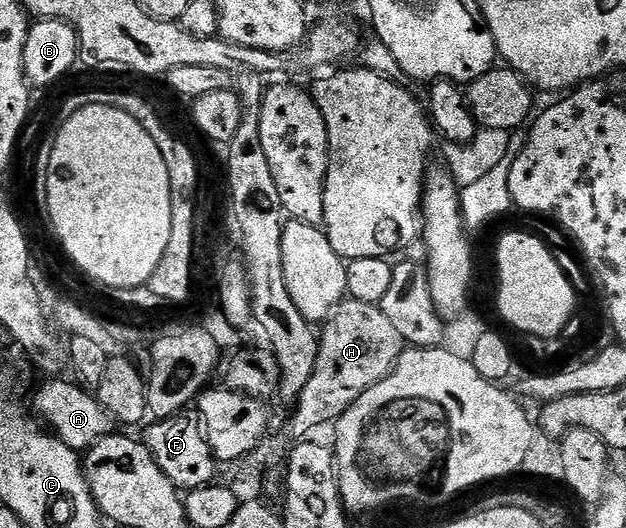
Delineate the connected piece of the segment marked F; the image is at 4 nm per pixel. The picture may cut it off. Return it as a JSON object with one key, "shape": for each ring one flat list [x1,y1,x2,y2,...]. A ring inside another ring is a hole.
{"shape":[[185,409,179,415,149,422,144,429,142,441,146,449,150,449,158,469,162,469,162,473,166,473,168,480,181,492,187,493,199,487,207,487,217,478,218,460,210,449,208,437,204,434,199,418,191,410]]}

